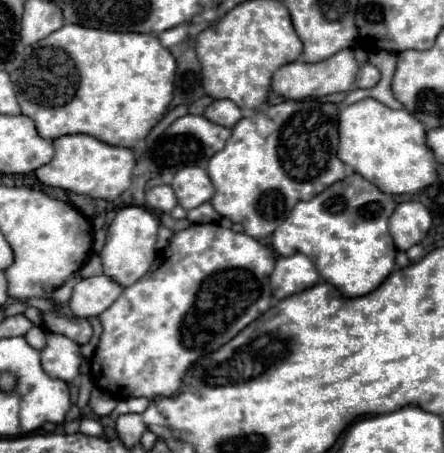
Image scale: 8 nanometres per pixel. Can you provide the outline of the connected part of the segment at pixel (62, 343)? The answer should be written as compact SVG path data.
M47 333L47 347L41 351L41 363L47 375L71 383L79 375L79 345L63 335Z

